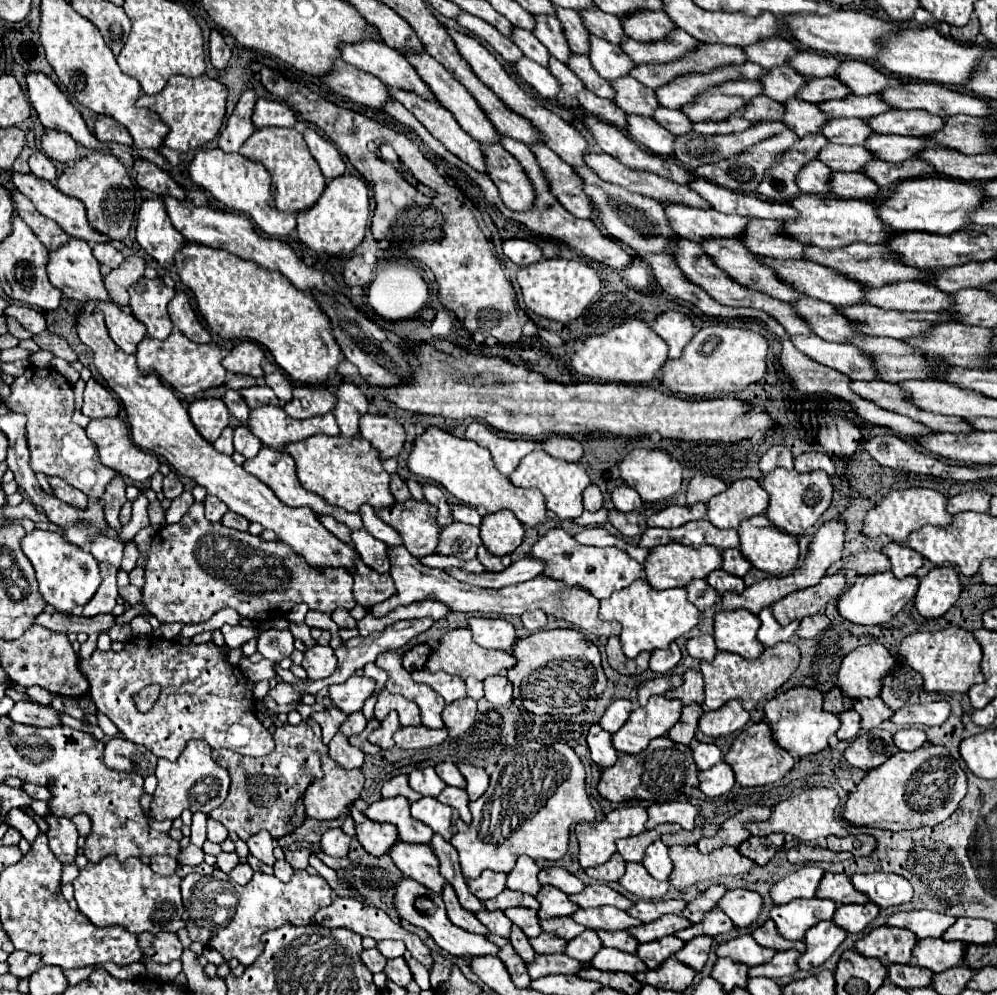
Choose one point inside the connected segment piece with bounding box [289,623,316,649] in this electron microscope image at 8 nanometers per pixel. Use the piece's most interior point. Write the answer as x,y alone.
302,631

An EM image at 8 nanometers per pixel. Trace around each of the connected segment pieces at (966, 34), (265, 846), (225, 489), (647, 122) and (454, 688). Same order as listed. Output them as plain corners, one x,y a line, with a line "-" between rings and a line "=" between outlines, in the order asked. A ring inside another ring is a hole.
972,17
972,21
970,21
964,29
952,27
952,29
950,29
950,35
952,35
952,39
968,45
968,43
976,43
976,37
978,37
978,33
980,33
978,29
980,29
980,27
978,27
978,19
=
258,831
258,833
254,833
248,841
246,841
246,845
248,845
248,849
250,849
250,853
254,855
254,857
258,857
262,863
266,863
266,865
274,865
274,855
272,855
272,851
274,851
274,839
272,839
272,835
268,833
268,831
=
86,305
78,311
78,323
76,331
80,341
94,353
94,365
102,379
106,381
108,389
112,389
118,399
122,401
128,423
132,429
132,441
136,447
150,451
154,455
162,455
180,475
186,475
194,479
198,485
206,487
208,495
214,495
222,499
232,511
246,517
248,521
260,523
264,529
272,529
278,539
286,545
290,545
300,557
304,557
310,565
316,567
344,567
352,569
354,559
358,559
358,553
346,545
344,541
336,539
312,513
312,509
292,509
286,507
272,489
262,483
258,477
244,471
244,467
236,465
232,457
218,453
208,441
196,433
196,427
192,425
186,407
180,403
180,399
168,389
166,385
160,385
156,377
142,377
136,369
136,357
124,353
118,349
118,345
110,339
108,329
104,325
104,315
100,311
88,311
=
626,115
628,123
628,135
638,141
642,147
650,149
652,153
660,157
674,157
672,153
672,141
674,135
668,133
664,127
656,125
652,117
642,117
642,115
=
420,669
416,673
412,673
412,679
416,683
424,683
424,685
430,685
436,693
440,693
446,703
454,703
462,697
466,697
466,687
464,687
464,681
460,677
452,677
444,671
438,671
438,673
430,673
428,669

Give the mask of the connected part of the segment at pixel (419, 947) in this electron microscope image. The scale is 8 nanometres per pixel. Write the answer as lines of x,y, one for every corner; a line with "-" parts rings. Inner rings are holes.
336,897
330,907
324,907
324,909
320,909
320,911
314,915
314,921
316,921
318,925
322,925
322,927
332,927
332,929
334,929
334,927
346,927
346,929
350,929
350,931
354,931
354,933
358,933
358,935
362,935
362,937
372,937
372,939
376,939
376,941
382,941
382,939
400,939
400,941
406,943
406,949
412,953
412,957
414,957
416,961
420,961
426,969
430,969
432,963
434,963
432,957
430,957
430,949
420,941
418,935
402,929
402,927
400,927
398,923
394,923
386,913
380,913
380,909
376,909
376,907
372,907
372,905
364,905
364,903
356,901
356,899

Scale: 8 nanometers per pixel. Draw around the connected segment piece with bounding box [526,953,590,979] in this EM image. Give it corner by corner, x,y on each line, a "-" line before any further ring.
550,953
550,955
536,955
532,963
526,963
528,975
532,979
544,977
544,975
554,975
554,973
576,973
582,967
590,967
590,963
580,963
572,961
564,953

